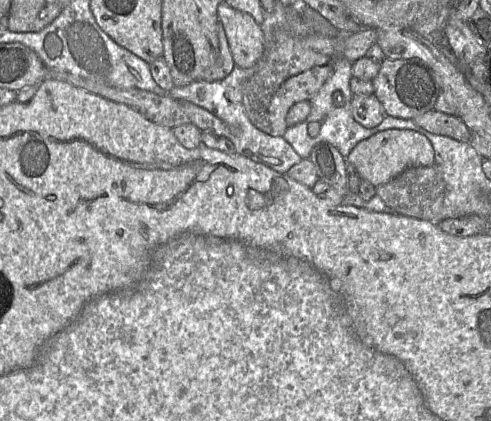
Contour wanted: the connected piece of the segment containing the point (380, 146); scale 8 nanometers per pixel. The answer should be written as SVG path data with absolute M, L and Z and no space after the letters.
M391 128L358 142L346 157L346 162L355 167L362 180L377 187L397 177L407 168L433 165L434 157L433 146L424 135L413 130Z

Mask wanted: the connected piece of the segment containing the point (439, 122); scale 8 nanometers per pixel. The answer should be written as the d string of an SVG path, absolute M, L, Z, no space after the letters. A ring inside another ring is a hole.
M437 110L419 115L413 121L430 133L448 136L461 142L469 142L472 135L471 130L459 117Z

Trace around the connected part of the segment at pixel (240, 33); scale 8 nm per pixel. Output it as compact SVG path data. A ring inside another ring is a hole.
M221 2L217 9L235 65L251 68L263 57L265 38L261 26L247 13Z

